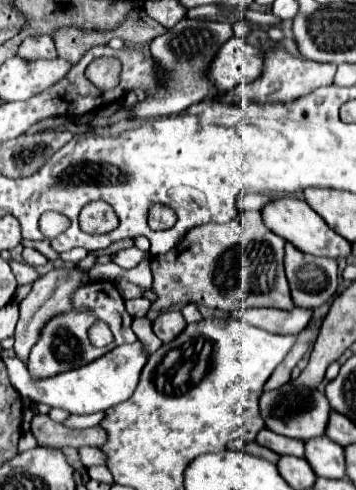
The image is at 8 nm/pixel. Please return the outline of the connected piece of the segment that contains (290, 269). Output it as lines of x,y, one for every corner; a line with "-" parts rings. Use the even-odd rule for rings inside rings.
285,245
285,273
297,307
317,309
337,291
337,261
313,257

